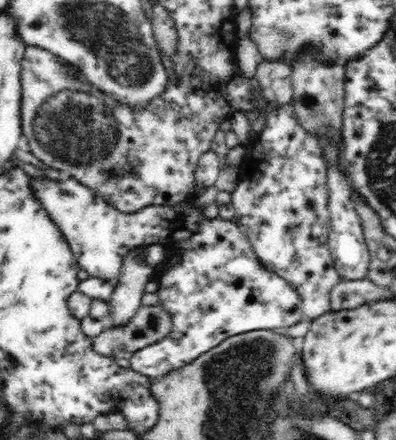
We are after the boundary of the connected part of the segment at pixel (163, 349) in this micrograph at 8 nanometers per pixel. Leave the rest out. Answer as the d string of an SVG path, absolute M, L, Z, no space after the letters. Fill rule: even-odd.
M30 177L29 187L67 239L79 268L86 270L90 277L106 281L118 277L124 256L133 247L160 244L165 247L167 257L176 253L182 254L178 265L168 269L164 263L165 269L155 277L158 282L156 293L160 299L159 306L171 315L173 326L171 326L171 332L163 340L157 340L133 352L130 358L130 368L143 376L163 378L171 370L177 370L191 360L199 358L201 354L209 352L233 334L237 336L249 330L285 330L303 320L300 297L296 290L287 282L287 279L281 278L263 266L247 235L239 228L236 221L223 220L220 217L207 219L203 215L204 210L194 206L192 197L184 199L179 204L173 204L173 206L167 204L165 206L146 206L137 212L125 214L115 209L103 197L99 197L93 189L87 188L71 177L63 178L63 181Z

